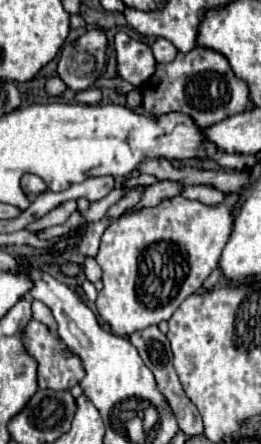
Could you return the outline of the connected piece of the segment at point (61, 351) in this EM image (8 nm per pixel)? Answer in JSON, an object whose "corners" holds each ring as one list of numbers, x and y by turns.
{"corners":[[30,321,24,333,30,355,38,361,38,385,42,389,70,391,84,377,82,361,64,345,64,341,48,331,40,321]]}

